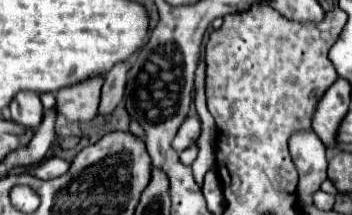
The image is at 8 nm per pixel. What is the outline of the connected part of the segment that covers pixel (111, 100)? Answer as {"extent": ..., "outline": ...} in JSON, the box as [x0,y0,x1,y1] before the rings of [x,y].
{"extent":[98,61,130,115],"outline":[[[130,61],[116,63],[108,75],[104,75],[104,87],[102,87],[102,101],[98,113],[108,115],[116,109],[116,105],[122,101],[124,87],[126,87],[126,73],[130,71]]]}

